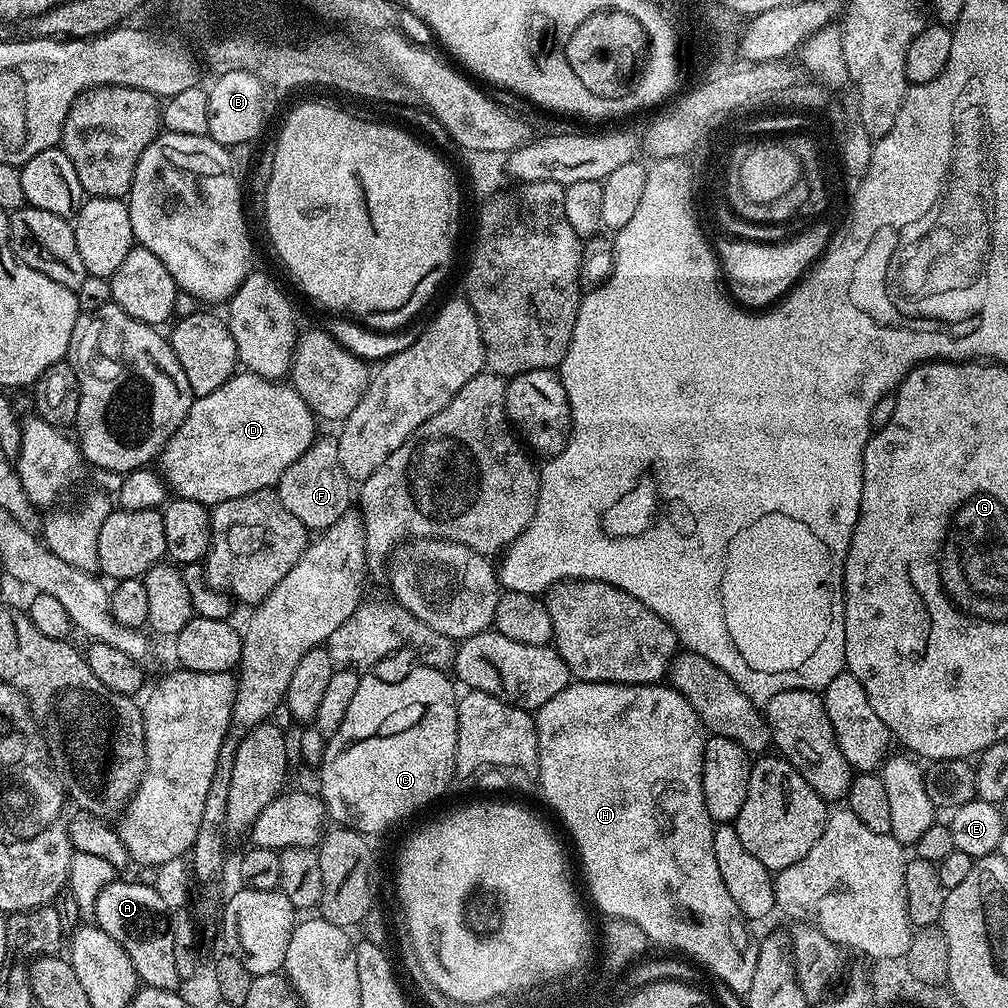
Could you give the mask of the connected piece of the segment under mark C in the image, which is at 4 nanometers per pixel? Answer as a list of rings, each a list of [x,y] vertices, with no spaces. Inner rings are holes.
[[[415,667],[410,669],[401,680],[379,680],[378,677],[372,676],[376,674],[361,675],[360,681],[358,682],[358,690],[354,693],[354,698],[346,710],[346,718],[342,718],[342,726],[338,726],[338,730],[333,736],[327,737],[325,744],[328,745],[325,746],[324,757],[320,760],[320,789],[318,789],[318,795],[324,802],[325,813],[331,819],[333,816],[336,819],[333,821],[339,827],[353,828],[355,832],[361,834],[384,832],[391,824],[396,824],[399,820],[406,819],[411,812],[418,811],[423,804],[428,804],[431,800],[438,799],[447,790],[448,783],[454,780],[456,747],[458,746],[458,714],[456,713],[456,705],[458,703],[457,685],[450,679],[447,671],[439,668]]]

